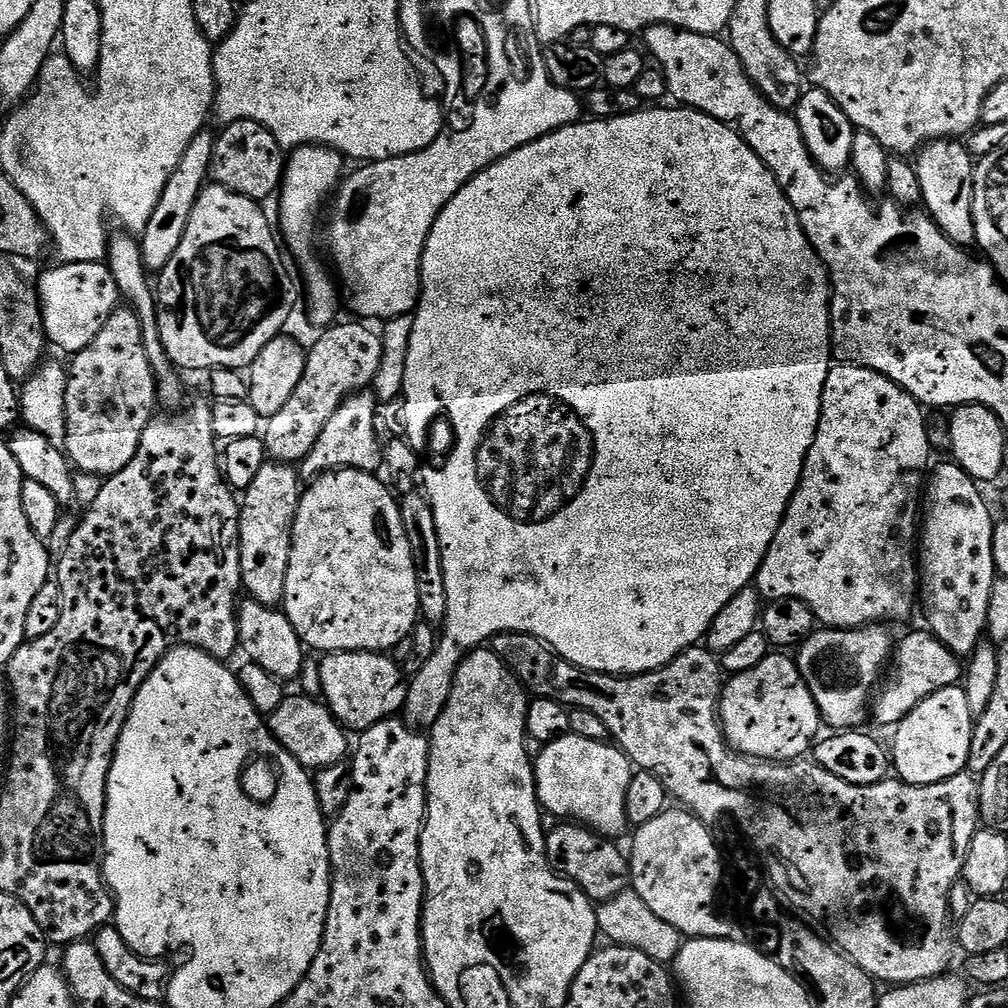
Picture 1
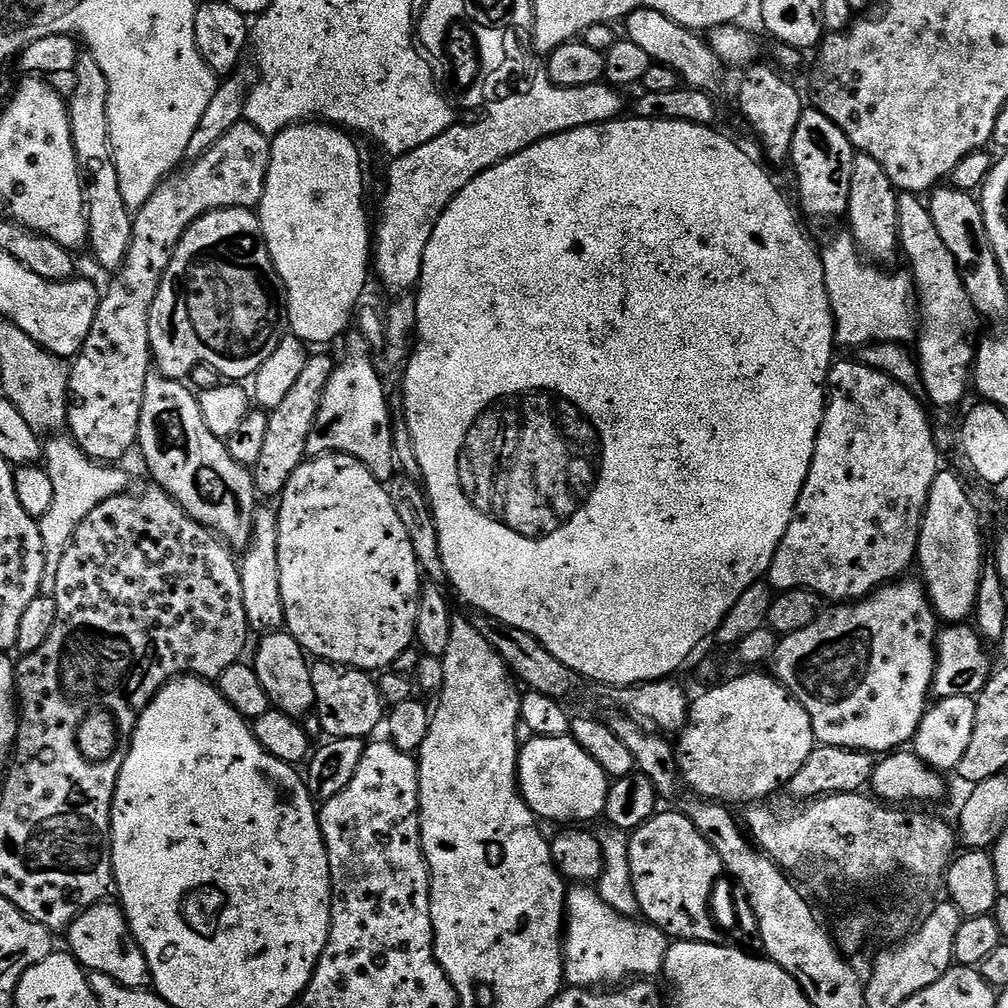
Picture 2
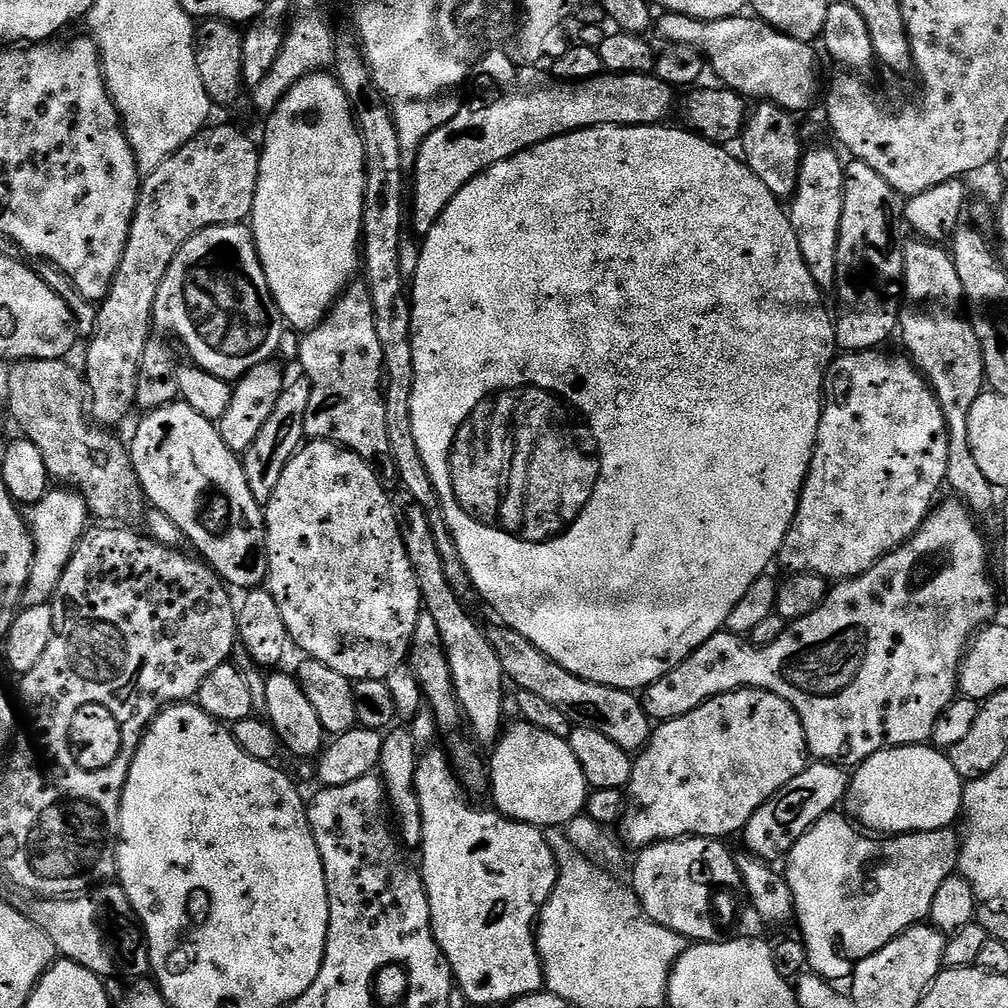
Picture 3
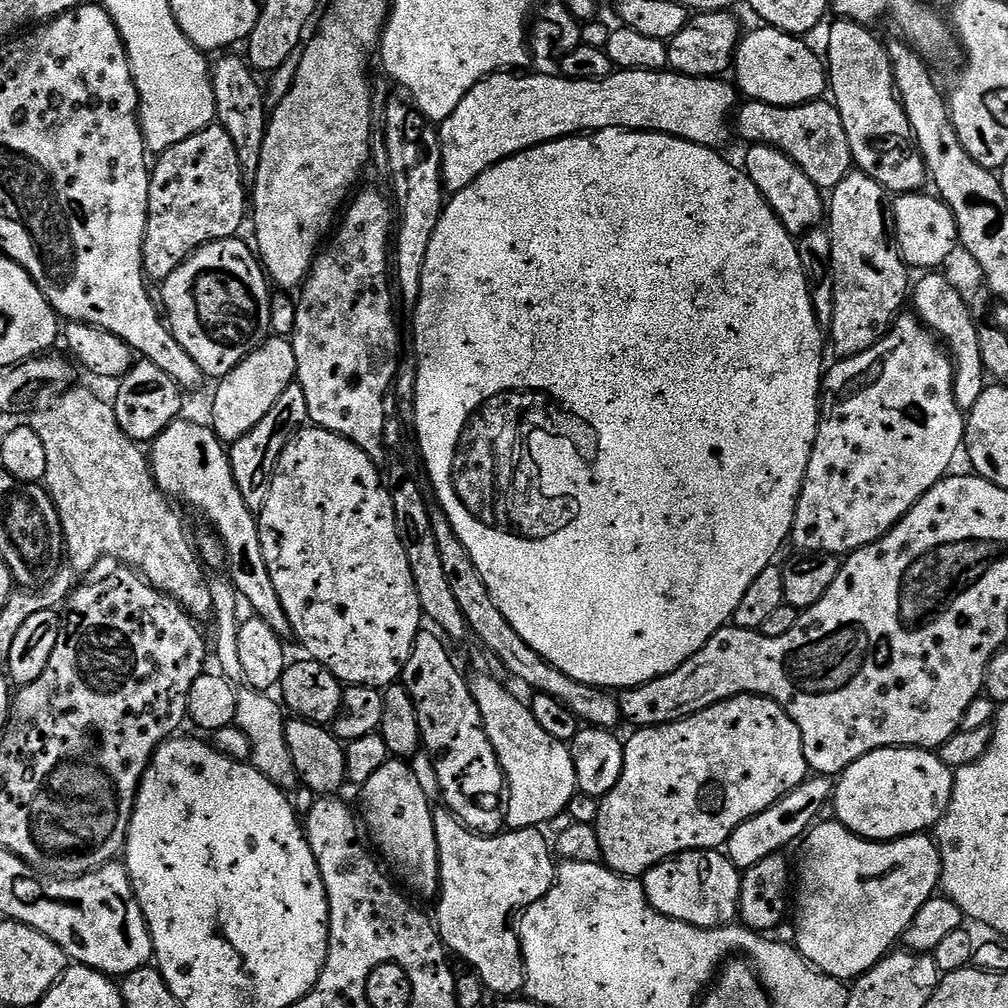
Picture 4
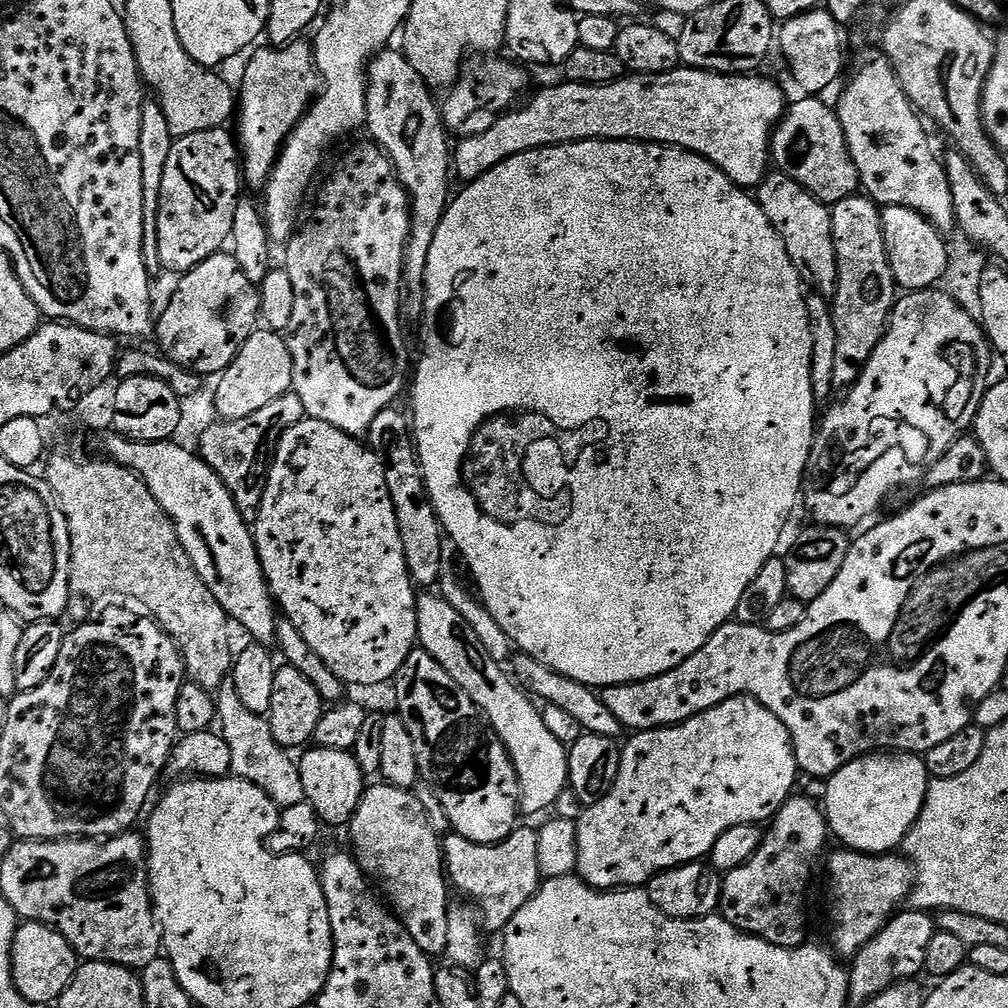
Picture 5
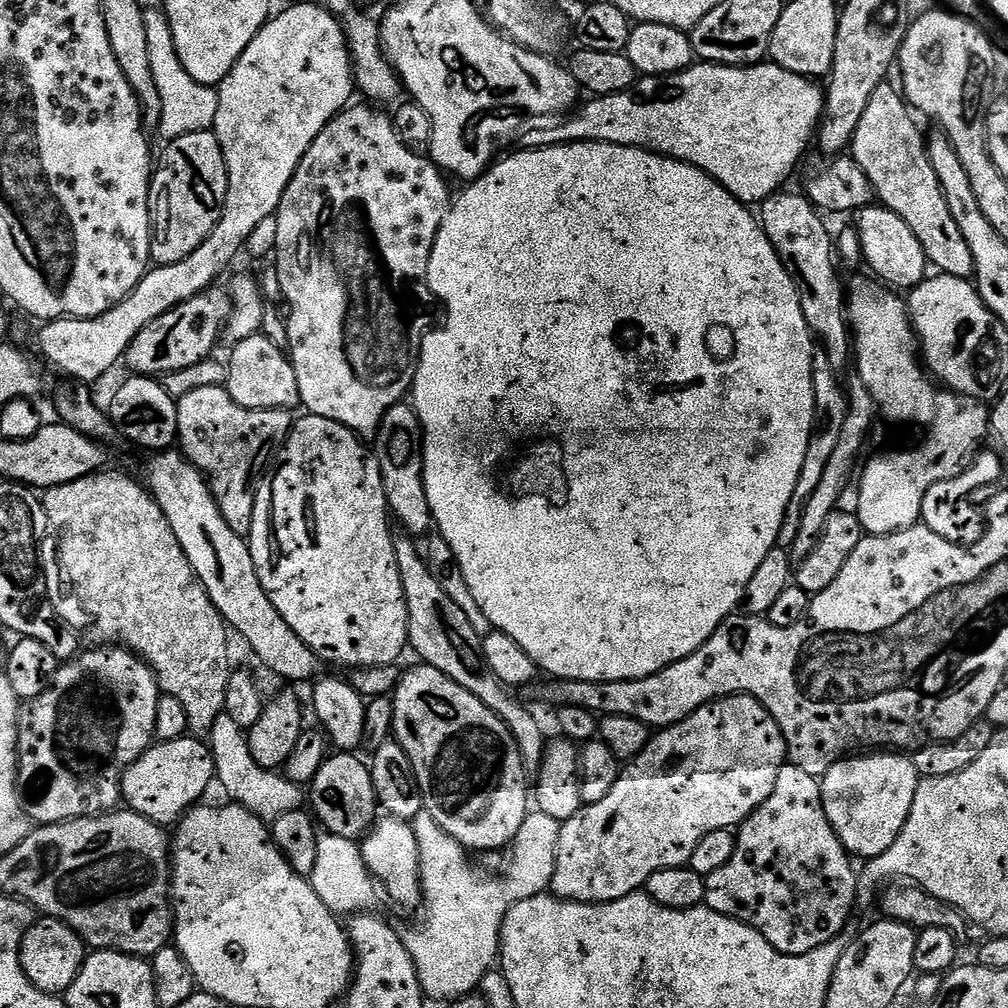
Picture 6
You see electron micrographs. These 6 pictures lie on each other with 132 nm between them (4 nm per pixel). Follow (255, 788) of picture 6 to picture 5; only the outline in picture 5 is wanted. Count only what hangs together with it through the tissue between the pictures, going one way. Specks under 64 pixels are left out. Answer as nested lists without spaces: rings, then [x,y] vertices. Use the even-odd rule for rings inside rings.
[[[231,678],[225,680],[215,698],[218,731],[226,738],[226,746],[230,746],[231,775],[254,782],[254,786],[266,790],[281,810],[305,803],[299,763],[288,757],[291,755],[281,744],[274,742],[274,730],[270,730],[267,719],[245,706]]]

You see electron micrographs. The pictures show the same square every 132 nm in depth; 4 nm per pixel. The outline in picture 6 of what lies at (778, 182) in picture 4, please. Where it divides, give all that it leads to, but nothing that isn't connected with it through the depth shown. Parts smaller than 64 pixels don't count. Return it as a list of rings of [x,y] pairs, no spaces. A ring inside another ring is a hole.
[[[781,191],[763,201],[758,208],[758,219],[766,238],[770,238],[770,246],[774,246],[782,266],[786,266],[798,290],[802,314],[824,353],[824,359],[832,369],[840,370],[847,360],[849,363],[854,345],[846,317],[846,288],[840,285],[840,276],[836,273],[834,236],[828,233],[824,225],[825,217],[812,205],[807,195],[795,196],[788,191]]]

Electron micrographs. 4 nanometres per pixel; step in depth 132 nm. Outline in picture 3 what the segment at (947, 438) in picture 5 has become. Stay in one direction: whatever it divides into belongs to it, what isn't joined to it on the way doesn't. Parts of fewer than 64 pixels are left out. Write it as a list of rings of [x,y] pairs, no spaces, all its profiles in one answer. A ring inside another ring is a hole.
[[[883,351],[850,352],[837,355],[828,367],[824,378],[824,410],[820,413],[820,425],[818,426],[818,438],[816,448],[812,451],[812,461],[808,477],[804,479],[804,489],[800,495],[800,505],[796,511],[796,521],[792,523],[792,529],[786,534],[786,538],[780,547],[778,564],[789,568],[789,573],[813,572],[823,576],[829,582],[849,580],[851,576],[860,576],[866,570],[870,570],[884,556],[888,556],[895,548],[901,548],[907,540],[920,531],[924,519],[934,507],[932,499],[936,491],[945,487],[947,478],[947,446],[948,434],[944,431],[944,419],[942,410],[928,386],[928,381],[920,375],[919,371],[907,359],[899,360],[896,356],[883,356]]]

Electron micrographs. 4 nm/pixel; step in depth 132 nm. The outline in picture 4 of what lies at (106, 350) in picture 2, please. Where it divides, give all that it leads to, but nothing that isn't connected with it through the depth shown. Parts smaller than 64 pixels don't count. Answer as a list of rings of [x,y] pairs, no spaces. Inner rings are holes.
[[[219,126],[203,128],[198,134],[159,153],[151,169],[148,221],[144,235],[144,274],[149,281],[162,282],[185,264],[202,246],[230,240],[246,224],[250,200],[239,169],[238,153],[230,135]]]

